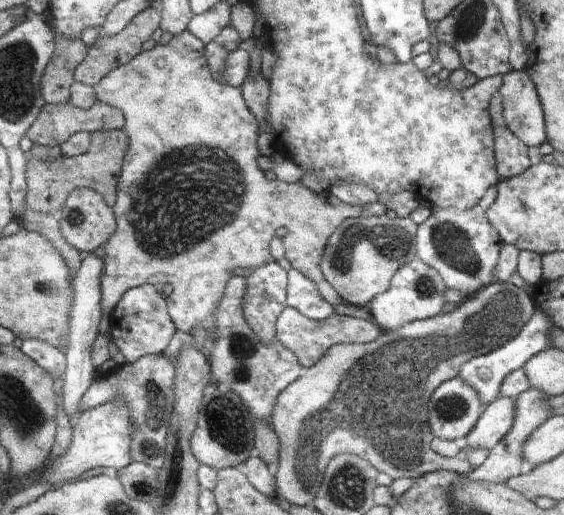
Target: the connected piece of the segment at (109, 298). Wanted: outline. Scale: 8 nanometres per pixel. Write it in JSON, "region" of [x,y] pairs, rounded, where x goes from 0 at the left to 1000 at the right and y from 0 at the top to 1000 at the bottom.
{"region":[[[330,58],[323,68],[301,76],[294,87],[277,85],[271,95],[248,103],[234,118],[190,142],[167,171],[167,181],[174,198],[191,200],[216,216],[222,227],[216,252],[227,262],[227,274],[234,274],[234,289],[225,289],[227,320],[220,320],[220,351],[211,346],[200,398],[206,421],[211,421],[209,449],[177,485],[184,507],[177,546],[177,596],[183,608],[195,610],[216,573],[234,559],[255,551],[301,551],[307,561],[298,584],[316,643],[337,649],[344,637],[360,637],[367,650],[362,670],[374,676],[383,662],[383,600],[388,598],[390,577],[402,559],[408,534],[415,538],[411,522],[457,522],[482,509],[475,480],[489,447],[498,441],[511,449],[500,472],[505,501],[518,520],[560,550],[567,573],[585,592],[610,588],[592,557],[574,542],[567,522],[582,462],[612,425],[676,419],[684,414],[686,402],[672,388],[624,398],[606,392],[583,369],[560,375],[530,353],[512,357],[500,350],[472,348],[454,313],[461,305],[459,285],[454,285],[454,278],[459,278],[456,227],[450,227],[427,171],[383,161],[372,150],[355,74]]]}

